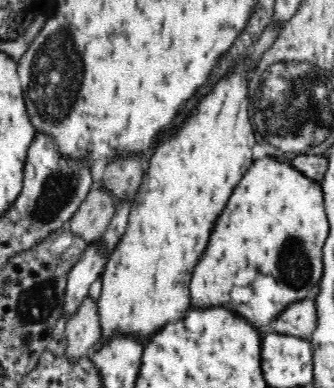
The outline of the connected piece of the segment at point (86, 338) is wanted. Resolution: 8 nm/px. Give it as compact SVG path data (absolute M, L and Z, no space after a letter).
M90 293L83 296L76 310L67 318L65 334L69 347L64 356L92 356L97 349L94 345L102 339L102 323L98 315L98 301Z

